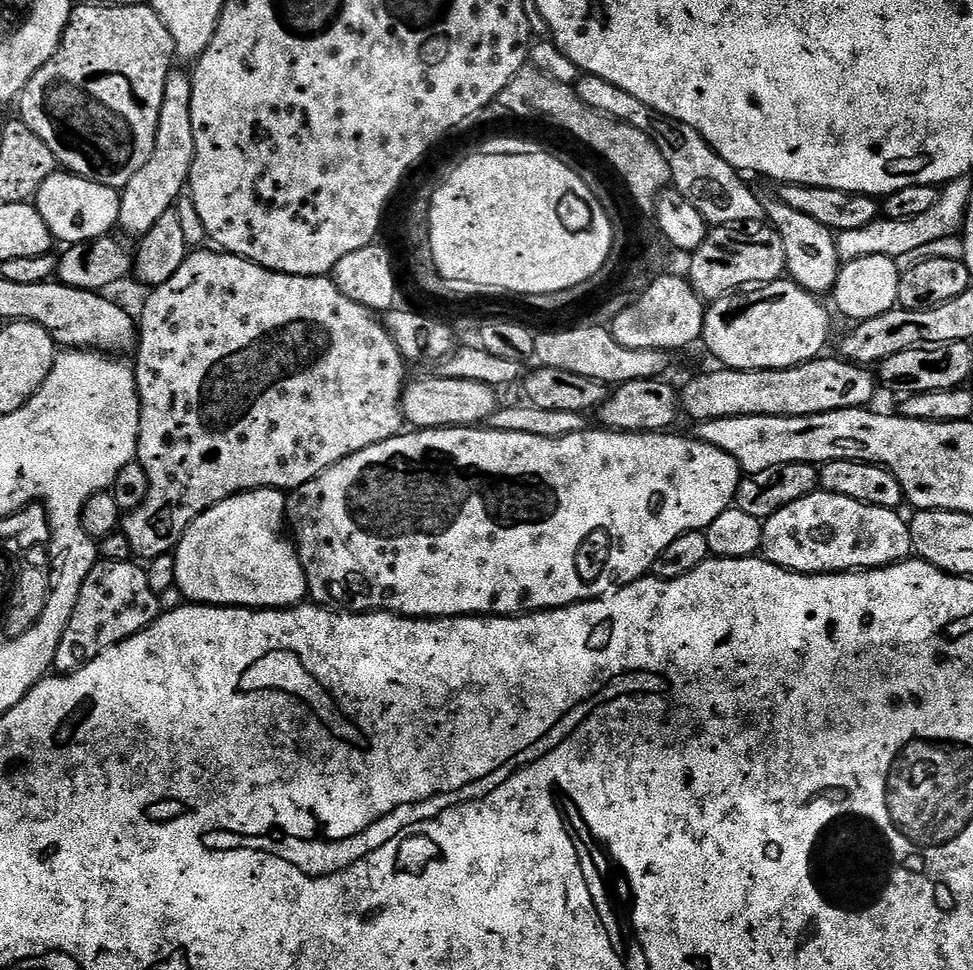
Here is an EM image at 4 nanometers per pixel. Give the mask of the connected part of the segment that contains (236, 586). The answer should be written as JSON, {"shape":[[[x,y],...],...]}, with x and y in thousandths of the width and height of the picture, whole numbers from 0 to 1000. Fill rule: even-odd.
{"shape":[[[262,503],[260,507],[247,507],[243,511],[224,518],[216,526],[212,526],[189,547],[187,555],[180,563],[179,572],[181,575],[179,584],[181,606],[190,614],[188,616],[190,620],[198,623],[217,623],[232,627],[303,627],[305,623],[313,622],[317,614],[317,597],[310,588],[308,572],[304,570],[303,560],[294,547],[294,511],[286,503]]]}

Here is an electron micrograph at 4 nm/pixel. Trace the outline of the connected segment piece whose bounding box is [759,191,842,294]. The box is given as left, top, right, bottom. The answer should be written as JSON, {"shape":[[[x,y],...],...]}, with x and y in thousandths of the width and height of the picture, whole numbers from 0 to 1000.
{"shape":[[[782,197],[780,199],[781,211],[785,214],[788,230],[797,235],[808,254],[808,280],[813,290],[819,295],[836,303],[851,303],[859,293],[859,284],[863,281],[864,266],[859,261],[859,243],[852,235],[845,233],[845,229],[837,229],[837,225],[828,225],[828,221],[808,212],[801,201]]]}

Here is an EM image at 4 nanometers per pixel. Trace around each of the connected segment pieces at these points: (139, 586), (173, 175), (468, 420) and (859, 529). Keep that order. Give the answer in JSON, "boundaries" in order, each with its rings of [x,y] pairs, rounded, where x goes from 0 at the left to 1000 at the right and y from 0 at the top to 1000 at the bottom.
{"boundaries":[[[[103,577],[95,585],[92,592],[88,592],[88,600],[84,600],[80,625],[76,625],[72,641],[68,641],[68,654],[64,654],[64,662],[60,662],[60,674],[55,674],[53,689],[62,695],[78,693],[97,678],[101,678],[105,670],[113,670],[113,666],[157,643],[166,630],[164,623],[165,615],[160,614],[158,608],[154,608],[152,591],[143,580],[136,577]]],[[[178,72],[171,80],[171,93],[166,97],[166,118],[162,118],[162,134],[158,138],[158,155],[154,163],[129,188],[121,202],[121,235],[133,239],[138,245],[148,244],[162,225],[179,214],[180,206],[190,201],[195,171],[199,167],[199,130],[195,122],[197,79],[192,73]]],[[[445,386],[441,392],[428,392],[416,395],[415,405],[411,407],[411,422],[415,425],[415,432],[424,442],[434,441],[476,441],[478,439],[489,439],[499,435],[508,427],[512,419],[511,401],[495,394],[479,394],[471,390],[458,390],[451,386]]],[[[840,505],[828,513],[820,513],[820,518],[812,518],[812,522],[804,522],[804,526],[800,526],[791,535],[784,537],[781,569],[784,576],[812,590],[842,592],[912,586],[913,582],[934,576],[938,572],[937,552],[933,545],[934,537],[928,536],[925,530],[920,524],[894,522],[886,518],[878,518],[878,513],[865,513],[861,509]]]]}

